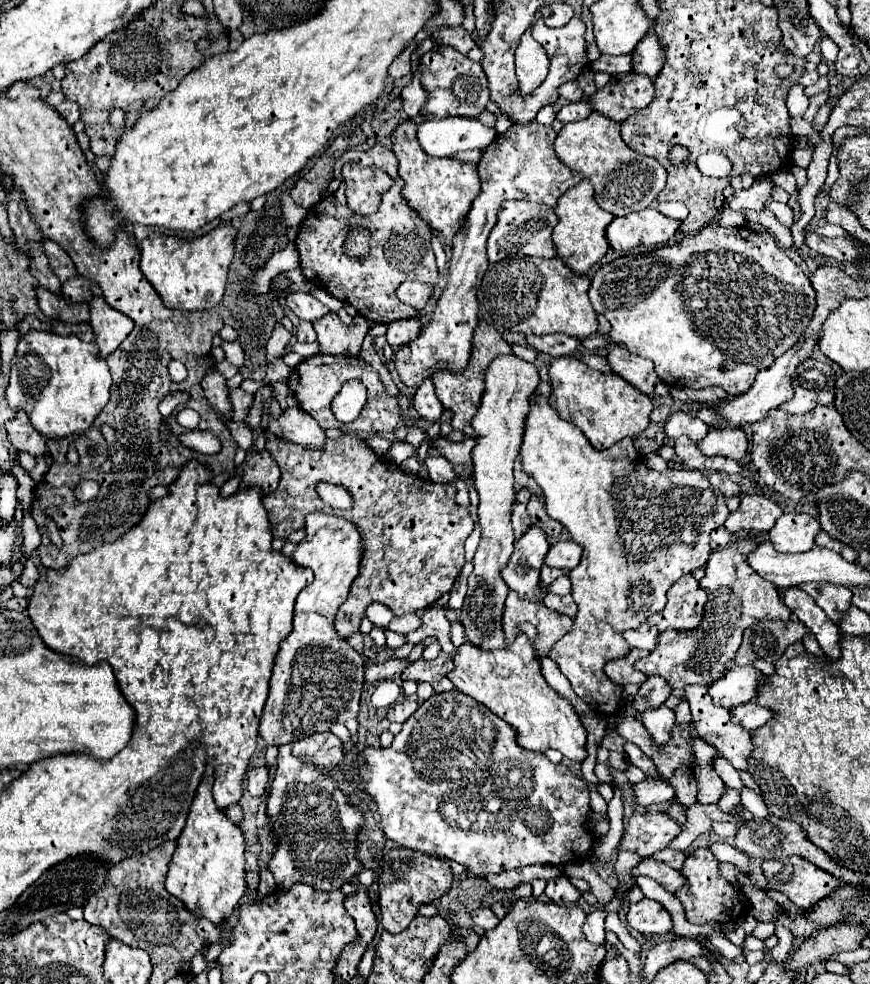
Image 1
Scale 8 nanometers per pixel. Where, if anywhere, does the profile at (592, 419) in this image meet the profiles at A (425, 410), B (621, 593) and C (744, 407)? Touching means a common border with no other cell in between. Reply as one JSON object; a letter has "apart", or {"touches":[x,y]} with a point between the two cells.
{"A":"apart","B":{"touches":[578,427]},"C":"apart"}

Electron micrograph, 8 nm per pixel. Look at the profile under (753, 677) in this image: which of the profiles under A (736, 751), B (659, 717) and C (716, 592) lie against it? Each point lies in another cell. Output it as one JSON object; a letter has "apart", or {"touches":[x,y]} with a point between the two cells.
{"A":{"touches":[712,700]},"B":"apart","C":{"touches":[715,681]}}

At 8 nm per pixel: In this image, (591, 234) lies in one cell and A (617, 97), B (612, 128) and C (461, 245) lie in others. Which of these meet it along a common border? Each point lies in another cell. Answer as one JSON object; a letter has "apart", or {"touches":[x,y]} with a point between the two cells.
{"A":"apart","B":{"touches":[595,199]},"C":{"touches":[566,191]}}

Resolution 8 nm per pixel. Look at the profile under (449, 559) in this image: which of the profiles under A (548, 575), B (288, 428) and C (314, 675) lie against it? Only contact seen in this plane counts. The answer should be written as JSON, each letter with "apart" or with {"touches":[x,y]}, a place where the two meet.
{"A":"apart","B":{"touches":[296,442]},"C":{"touches":[358,564]}}

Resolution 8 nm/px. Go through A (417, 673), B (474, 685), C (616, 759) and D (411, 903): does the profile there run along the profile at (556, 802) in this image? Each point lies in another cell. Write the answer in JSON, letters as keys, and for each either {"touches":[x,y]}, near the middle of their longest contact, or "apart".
{"A":{"touches":[444,691]},"B":{"touches":[501,718]},"C":"apart","D":{"touches":[416,849]}}

